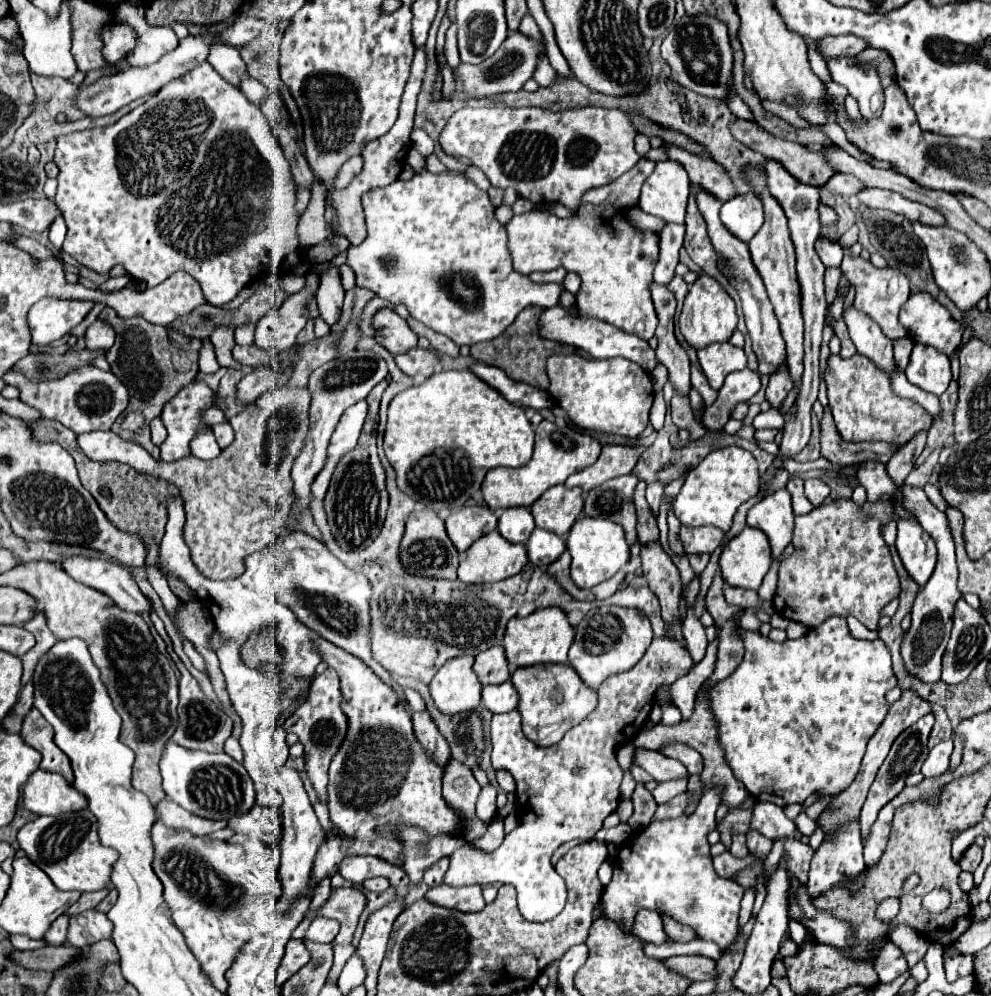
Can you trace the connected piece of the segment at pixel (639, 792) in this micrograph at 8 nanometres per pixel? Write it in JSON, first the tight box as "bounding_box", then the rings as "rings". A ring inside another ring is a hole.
{"bounding_box":[628,783,658,829],"rings":[[[638,783],[632,795],[632,803],[634,803],[634,815],[628,819],[628,823],[636,829],[636,827],[646,827],[654,813],[658,803],[652,799],[652,793],[644,787],[644,783]]]}

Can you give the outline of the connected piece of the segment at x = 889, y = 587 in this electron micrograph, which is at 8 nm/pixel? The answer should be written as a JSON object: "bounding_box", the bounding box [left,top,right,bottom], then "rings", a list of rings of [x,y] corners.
{"bounding_box":[774,499,900,629],"rings":[[[838,499],[794,519],[794,555],[784,559],[778,573],[774,611],[790,621],[818,627],[832,615],[854,615],[868,629],[876,629],[880,611],[900,593],[898,575],[880,535],[880,525],[892,519],[882,503],[858,507],[850,499]]]}

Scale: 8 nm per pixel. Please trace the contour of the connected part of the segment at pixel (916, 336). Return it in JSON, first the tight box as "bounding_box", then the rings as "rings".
{"bounding_box":[900,293,964,355],"rings":[[[928,293],[910,295],[910,299],[900,309],[900,323],[904,325],[904,329],[910,333],[910,337],[916,343],[930,345],[944,355],[952,355],[958,349],[958,345],[962,341],[962,335],[964,335],[962,323],[952,319],[952,315],[936,299],[932,299]]]}

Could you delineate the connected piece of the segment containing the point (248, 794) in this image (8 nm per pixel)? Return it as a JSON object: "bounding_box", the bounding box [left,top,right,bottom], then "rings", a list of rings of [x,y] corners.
{"bounding_box":[160,741,254,821],"rings":[[[168,741],[160,759],[160,773],[166,797],[198,817],[228,821],[254,807],[254,785],[248,771],[226,753],[190,751]]]}

